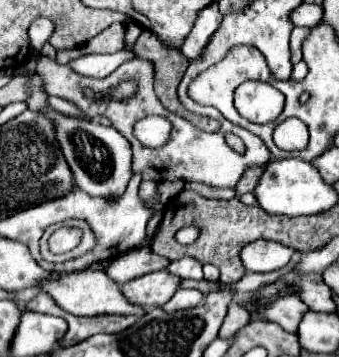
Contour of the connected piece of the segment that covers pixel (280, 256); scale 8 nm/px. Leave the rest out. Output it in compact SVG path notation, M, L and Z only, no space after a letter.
M258 239L254 243L248 243L240 251L240 259L244 263L244 269L254 271L254 273L268 273L268 271L282 269L292 259L292 255L294 255L294 249L290 249L282 243L266 241L266 239Z

